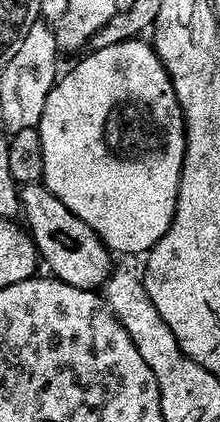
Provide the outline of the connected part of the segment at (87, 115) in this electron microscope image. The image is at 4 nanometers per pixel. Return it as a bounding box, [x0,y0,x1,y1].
[37,39,187,256]

